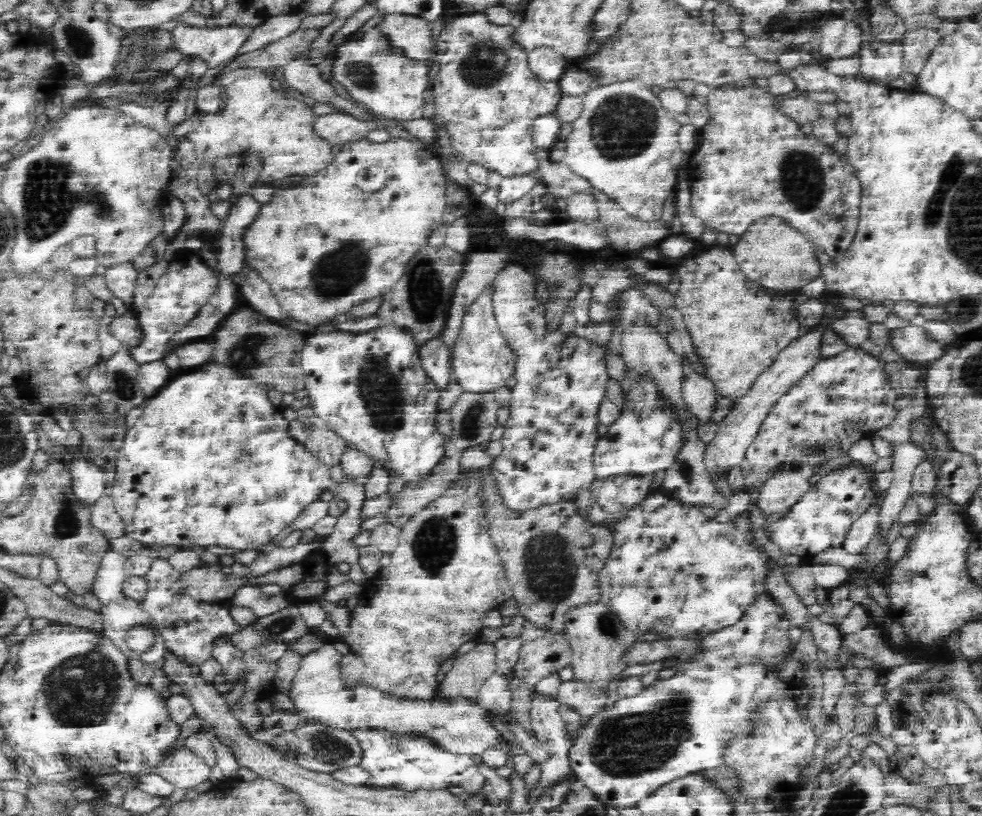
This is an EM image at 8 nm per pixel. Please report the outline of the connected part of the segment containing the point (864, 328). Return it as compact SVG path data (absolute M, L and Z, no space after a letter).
M860 310L847 311L842 318L832 321L829 328L850 348L859 348L869 338L871 323L864 320Z

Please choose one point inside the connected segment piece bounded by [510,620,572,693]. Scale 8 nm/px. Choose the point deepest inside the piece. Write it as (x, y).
(541, 653)

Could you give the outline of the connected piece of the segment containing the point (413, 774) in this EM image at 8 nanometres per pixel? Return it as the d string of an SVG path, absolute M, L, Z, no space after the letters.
M354 730L354 737L364 749L364 758L359 762L364 769L372 773L366 785L398 787L398 789L440 790L450 786L463 788L463 798L480 796L484 792L485 778L478 771L477 765L468 754L452 754L438 748L427 738L402 738L383 730Z

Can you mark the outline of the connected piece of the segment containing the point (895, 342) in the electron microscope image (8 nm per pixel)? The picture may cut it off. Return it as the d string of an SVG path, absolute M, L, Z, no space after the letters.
M909 325L890 330L890 344L910 365L930 365L939 360L944 354L944 344L932 340L924 327Z

